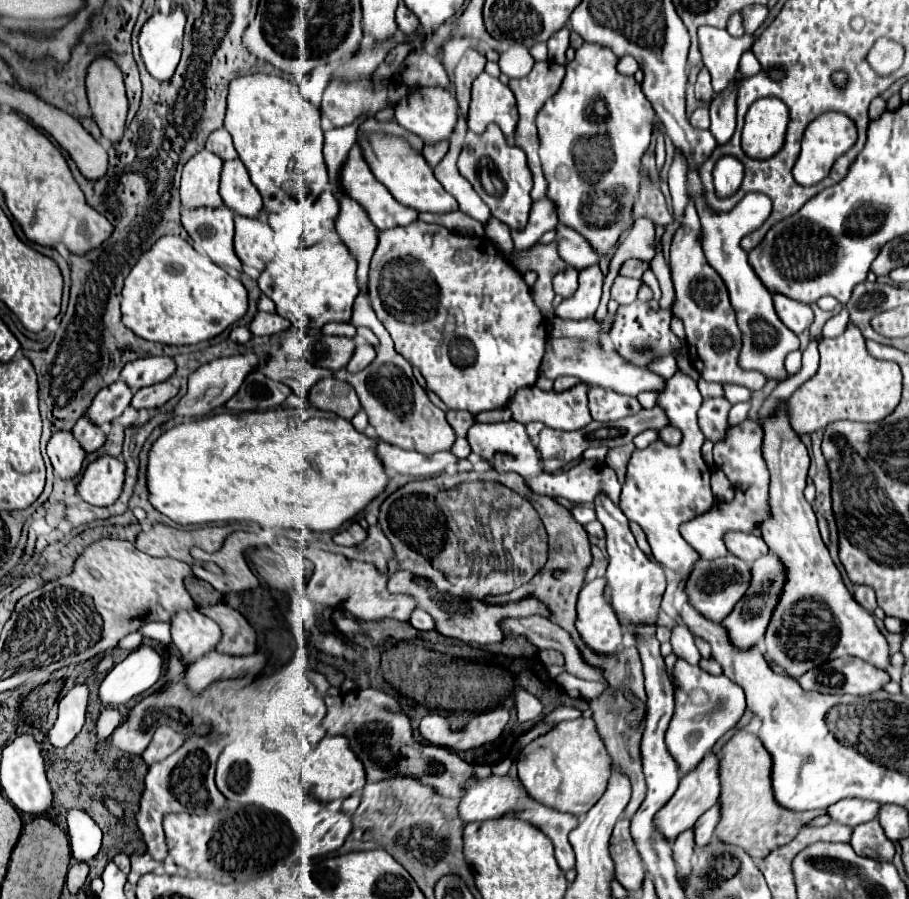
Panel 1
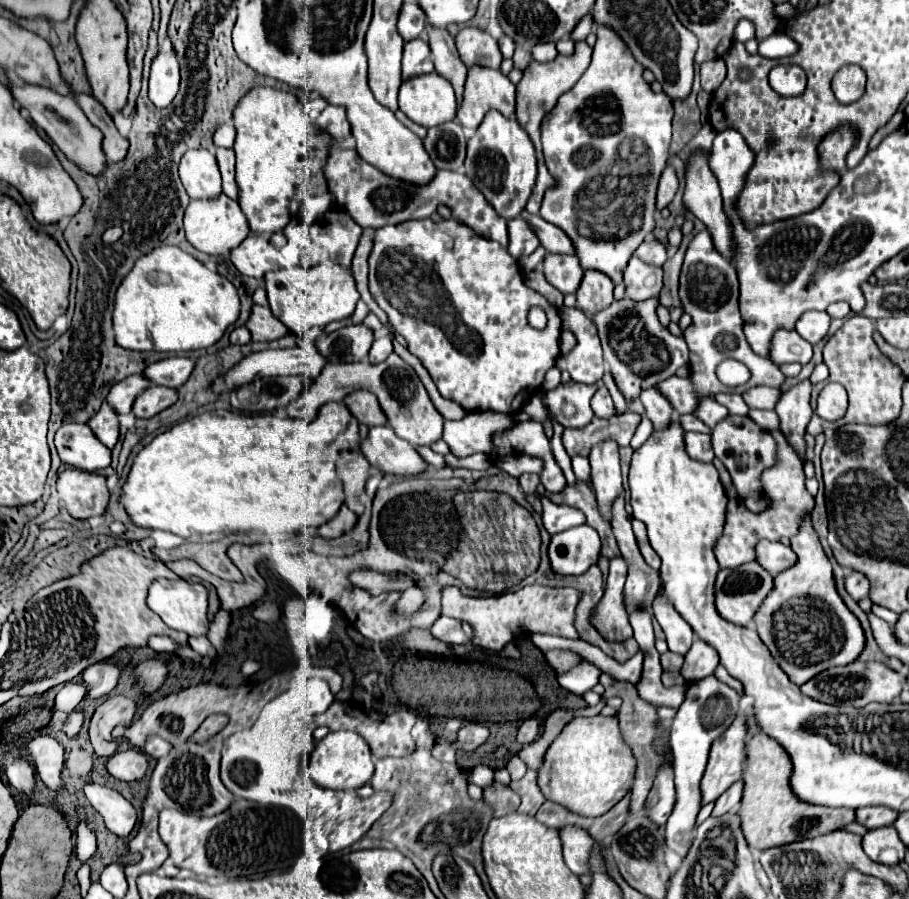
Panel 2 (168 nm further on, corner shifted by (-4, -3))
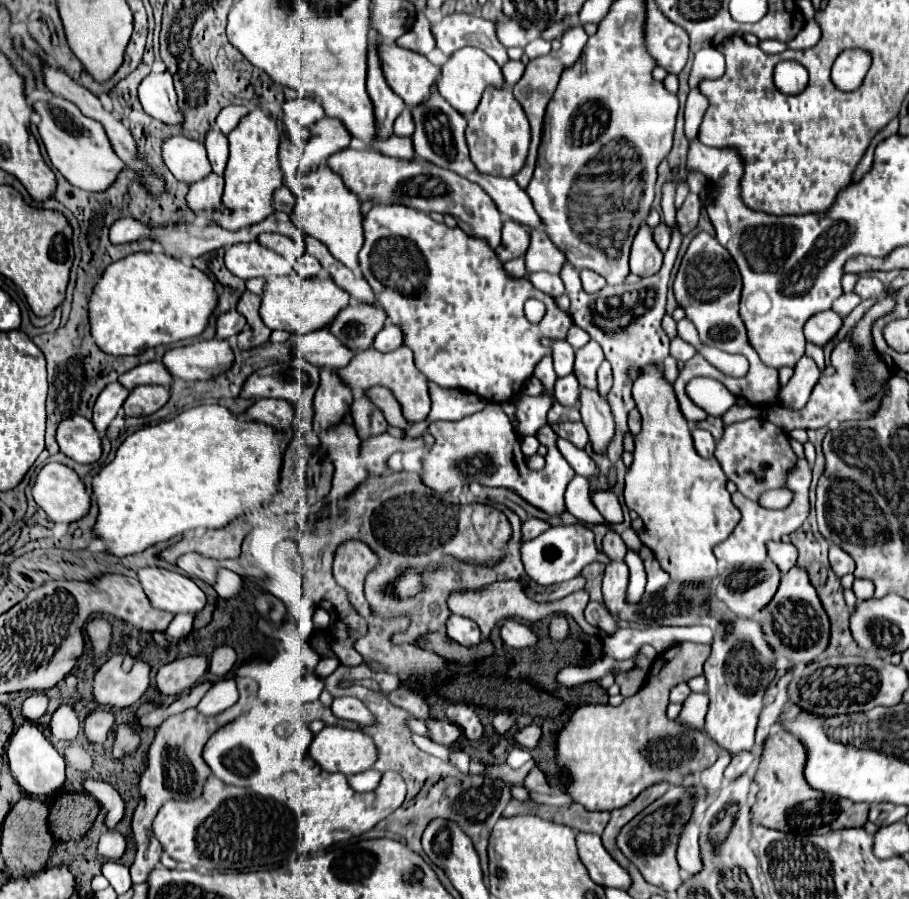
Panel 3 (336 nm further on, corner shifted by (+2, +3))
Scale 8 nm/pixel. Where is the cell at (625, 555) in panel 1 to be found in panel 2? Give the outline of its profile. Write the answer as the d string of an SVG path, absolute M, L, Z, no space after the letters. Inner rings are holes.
M612 440L600 442L592 448L588 458L592 466L590 482L596 492L598 510L606 522L612 522L612 504L618 496L624 494L622 478L620 478L618 446Z

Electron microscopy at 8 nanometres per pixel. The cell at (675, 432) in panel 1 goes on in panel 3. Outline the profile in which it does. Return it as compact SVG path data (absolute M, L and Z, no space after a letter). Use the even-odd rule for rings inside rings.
M694 428L692 430L692 438L694 438L694 446L696 446L696 450L698 450L700 456L704 456L704 458L712 458L714 456L716 440L714 440L714 436L708 430Z

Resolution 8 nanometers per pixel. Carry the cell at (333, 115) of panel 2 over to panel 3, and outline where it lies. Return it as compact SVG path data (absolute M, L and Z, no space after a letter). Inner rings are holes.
M322 118L320 122L310 126L310 140L302 148L302 160L298 166L298 174L310 174L320 166L326 166L330 154L342 152L350 146L352 136L344 128L344 124L336 118Z

